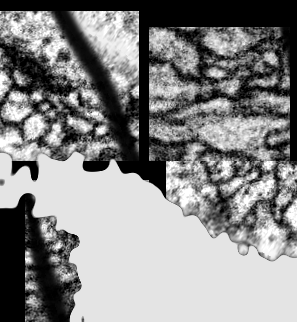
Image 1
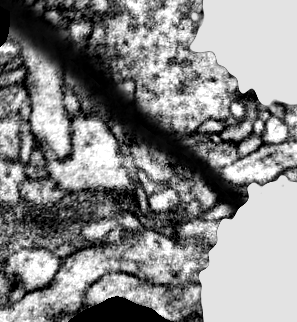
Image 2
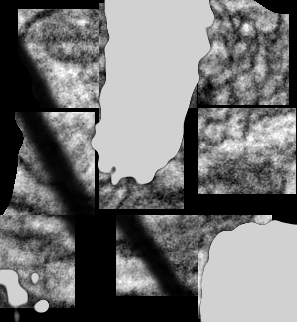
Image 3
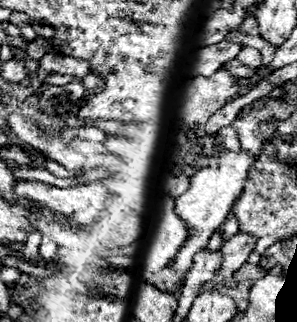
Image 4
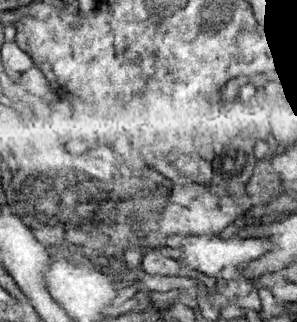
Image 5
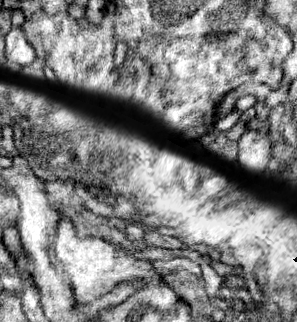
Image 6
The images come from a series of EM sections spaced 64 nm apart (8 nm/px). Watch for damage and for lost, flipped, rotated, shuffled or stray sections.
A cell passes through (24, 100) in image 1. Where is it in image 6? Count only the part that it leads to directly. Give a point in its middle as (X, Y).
(253, 153)

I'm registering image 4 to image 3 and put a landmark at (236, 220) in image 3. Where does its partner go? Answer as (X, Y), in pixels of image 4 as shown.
(191, 163)

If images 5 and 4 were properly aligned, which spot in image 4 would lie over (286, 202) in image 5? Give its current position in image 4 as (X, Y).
(1, 143)

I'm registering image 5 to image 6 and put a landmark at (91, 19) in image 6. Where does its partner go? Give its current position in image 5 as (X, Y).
(85, 20)

